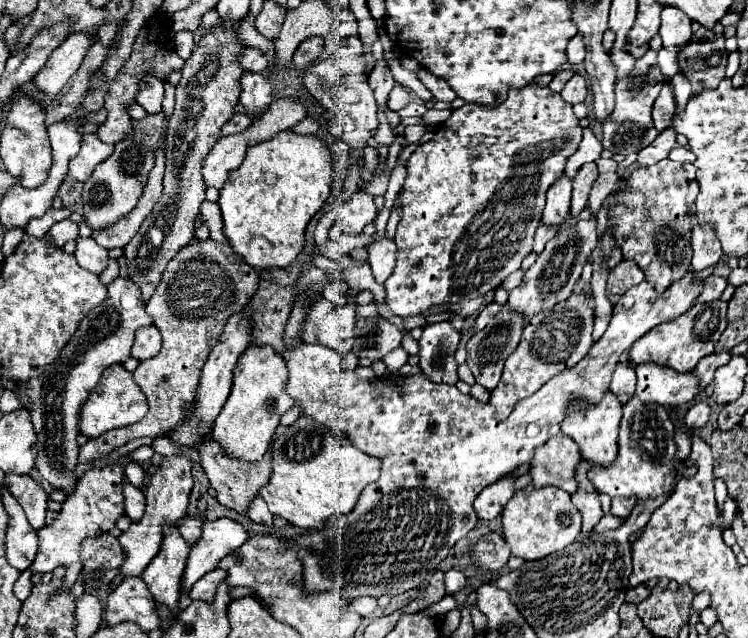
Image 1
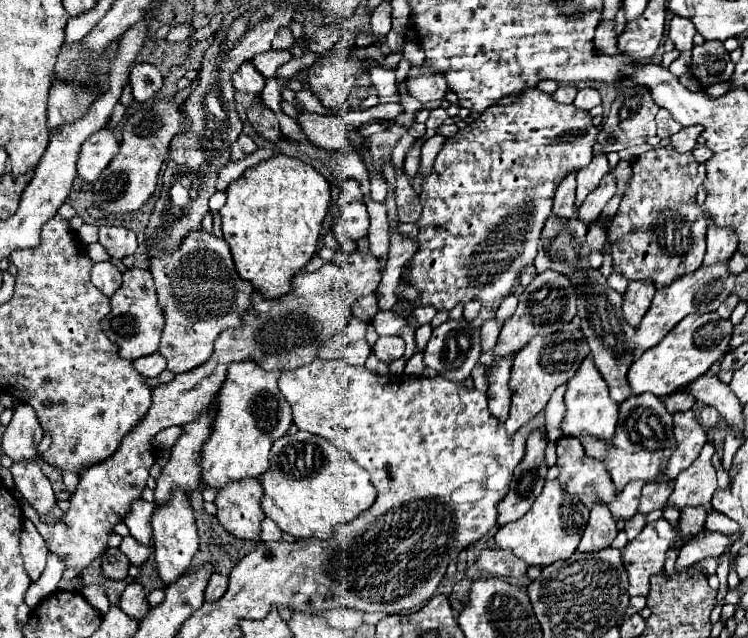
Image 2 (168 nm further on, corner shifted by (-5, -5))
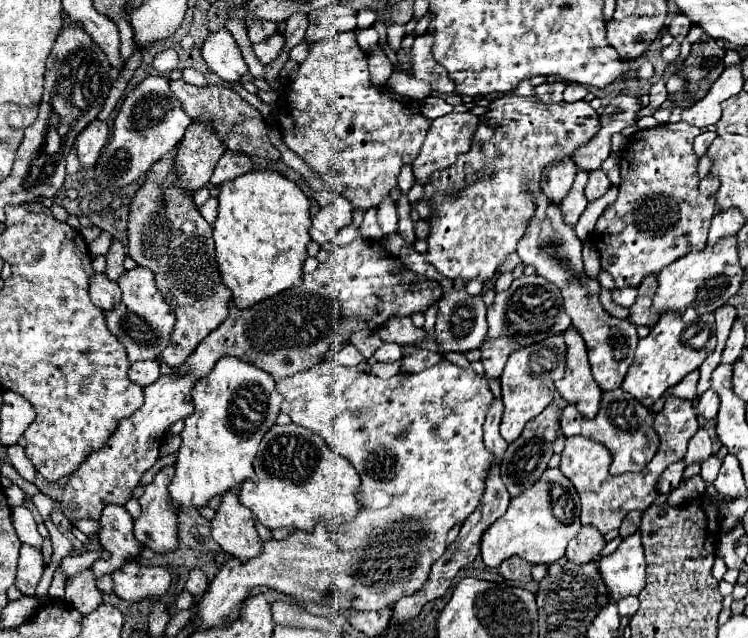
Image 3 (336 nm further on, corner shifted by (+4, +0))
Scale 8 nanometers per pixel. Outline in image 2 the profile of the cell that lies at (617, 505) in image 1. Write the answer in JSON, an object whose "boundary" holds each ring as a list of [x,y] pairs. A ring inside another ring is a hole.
{"boundary":[[[647,483],[643,485],[643,491],[641,491],[641,499],[639,499],[639,513],[647,515],[655,509],[663,509],[669,495],[671,495],[671,489],[669,485],[663,485],[663,483]]]}

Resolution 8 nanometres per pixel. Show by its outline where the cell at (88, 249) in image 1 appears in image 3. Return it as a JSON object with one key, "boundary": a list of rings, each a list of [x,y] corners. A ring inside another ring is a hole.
{"boundary":[[[94,274],[90,280],[90,298],[102,310],[110,312],[120,302],[120,288],[116,282],[110,282],[106,274]]]}

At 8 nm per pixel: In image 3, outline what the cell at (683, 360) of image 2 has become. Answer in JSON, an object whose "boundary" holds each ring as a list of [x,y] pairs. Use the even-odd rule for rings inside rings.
{"boundary":[[[694,308],[682,314],[664,314],[650,334],[638,342],[636,358],[622,382],[622,390],[650,408],[668,388],[676,386],[688,372],[700,368],[706,356],[710,356],[714,350],[714,324],[714,314],[698,314]]]}

